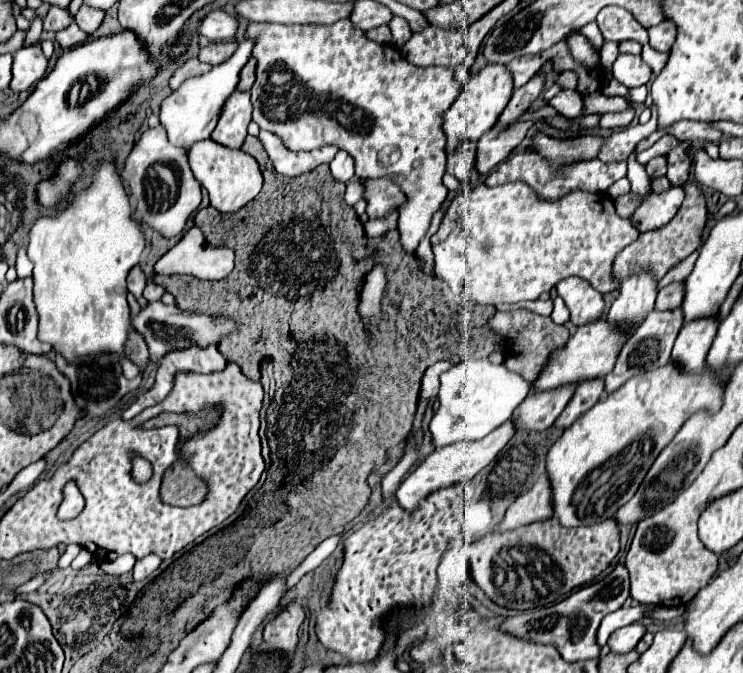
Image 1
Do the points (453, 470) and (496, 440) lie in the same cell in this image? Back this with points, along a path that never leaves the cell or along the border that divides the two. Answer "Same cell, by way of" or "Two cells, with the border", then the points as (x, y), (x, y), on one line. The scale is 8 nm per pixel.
Same cell, by way of (451, 467)

